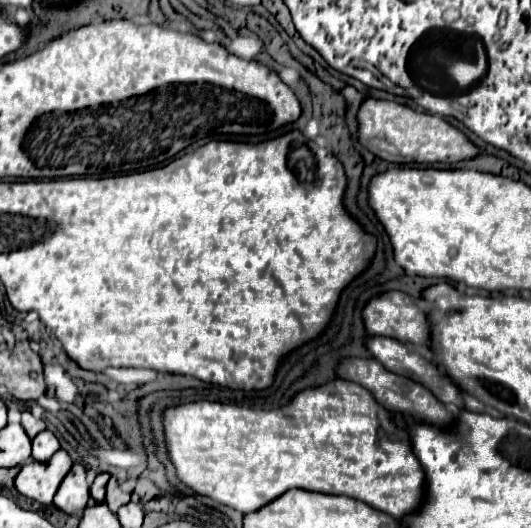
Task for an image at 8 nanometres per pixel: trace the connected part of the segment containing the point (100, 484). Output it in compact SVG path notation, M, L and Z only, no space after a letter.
M98 474L94 484L90 486L90 494L94 496L96 502L102 502L104 500L104 492L106 492L106 482L108 482L110 474Z

